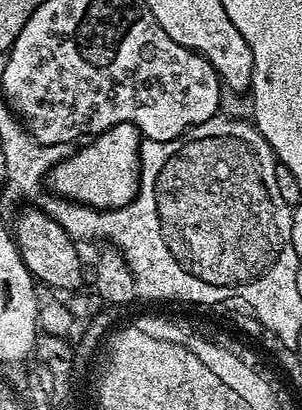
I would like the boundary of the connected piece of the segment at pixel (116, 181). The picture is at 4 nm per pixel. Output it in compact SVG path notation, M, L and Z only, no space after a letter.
M128 122L109 128L104 134L94 135L86 144L80 145L79 151L68 153L67 157L50 169L52 195L59 195L69 201L91 206L94 210L122 210L135 199L139 193L139 143L141 135L136 126Z

